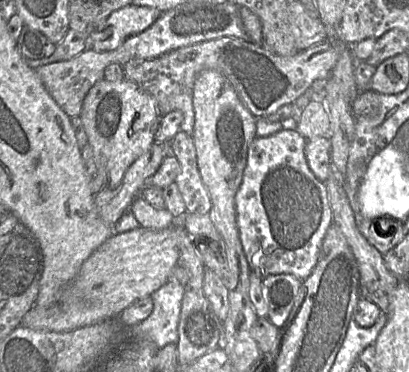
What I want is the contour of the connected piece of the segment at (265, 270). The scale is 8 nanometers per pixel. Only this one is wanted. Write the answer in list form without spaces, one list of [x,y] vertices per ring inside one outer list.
[[[282,129],[267,137],[256,136],[248,148],[242,183],[235,197],[236,221],[250,269],[262,282],[278,274],[290,274],[300,280],[308,278],[320,258],[326,232],[333,224],[327,187],[314,175],[306,159],[307,141],[297,129]]]

